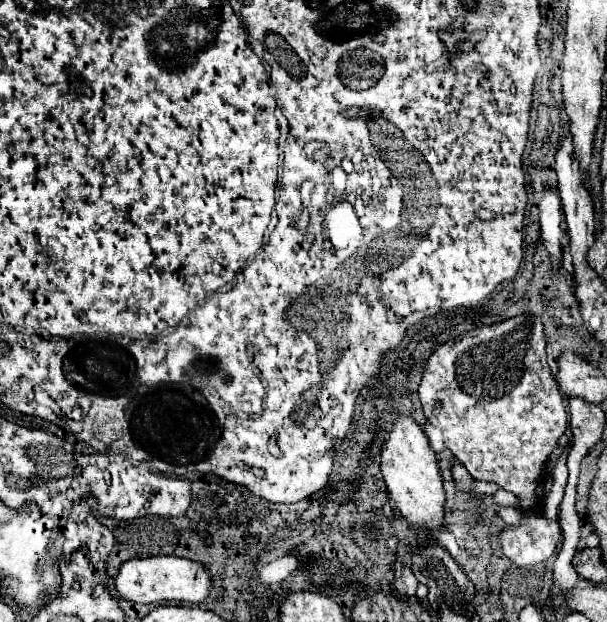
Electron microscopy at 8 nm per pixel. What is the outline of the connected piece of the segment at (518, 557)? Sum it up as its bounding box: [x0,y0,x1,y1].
[419,314,567,568]

